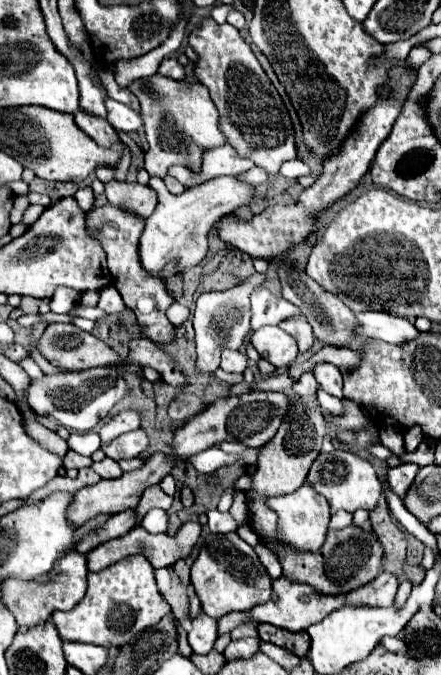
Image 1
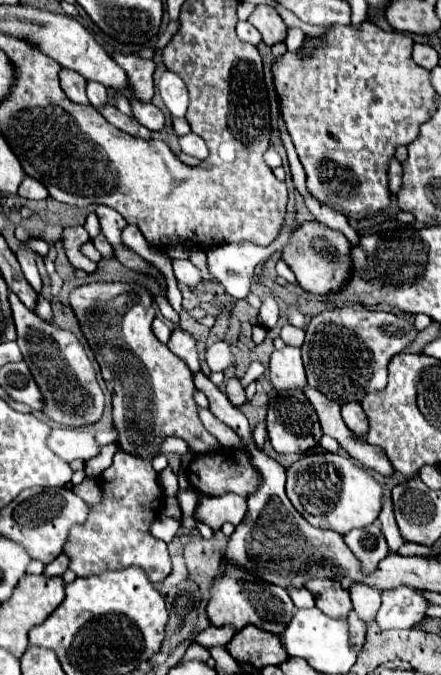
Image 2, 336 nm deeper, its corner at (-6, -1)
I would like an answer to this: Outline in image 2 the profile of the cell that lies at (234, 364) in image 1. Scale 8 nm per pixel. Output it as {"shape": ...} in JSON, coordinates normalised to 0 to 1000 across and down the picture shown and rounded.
{"shape":[[[528,559],[528,561],[515,564],[515,582],[510,585],[515,585],[515,591],[524,591],[524,597],[533,603],[546,603],[551,597],[560,597],[556,579],[551,579],[551,573],[546,573],[546,567],[542,567],[537,559]]]}

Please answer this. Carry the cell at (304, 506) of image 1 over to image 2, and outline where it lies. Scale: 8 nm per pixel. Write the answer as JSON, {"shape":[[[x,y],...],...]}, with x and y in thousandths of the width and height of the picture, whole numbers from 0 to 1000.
{"shape":[[[705,858],[696,873],[710,879],[719,899],[755,917],[782,917],[796,905],[791,876],[778,876],[755,858]]]}

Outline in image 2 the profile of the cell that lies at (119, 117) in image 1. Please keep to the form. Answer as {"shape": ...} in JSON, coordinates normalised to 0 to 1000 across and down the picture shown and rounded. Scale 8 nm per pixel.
{"shape":[[[197,120],[197,144],[202,144],[202,153],[211,159],[224,159],[224,156],[243,153],[243,135],[220,120]]]}

